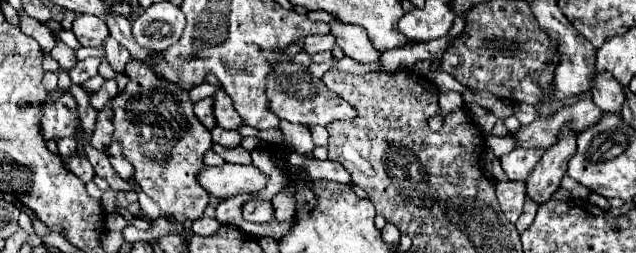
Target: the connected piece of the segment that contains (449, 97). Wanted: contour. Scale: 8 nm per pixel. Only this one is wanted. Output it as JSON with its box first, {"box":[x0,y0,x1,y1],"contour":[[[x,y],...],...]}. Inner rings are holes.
{"box":[439,90,463,114],"contour":[[[441,90],[441,92],[439,92],[439,108],[441,108],[443,114],[461,110],[461,108],[463,108],[463,98],[461,98],[457,92]]]}

